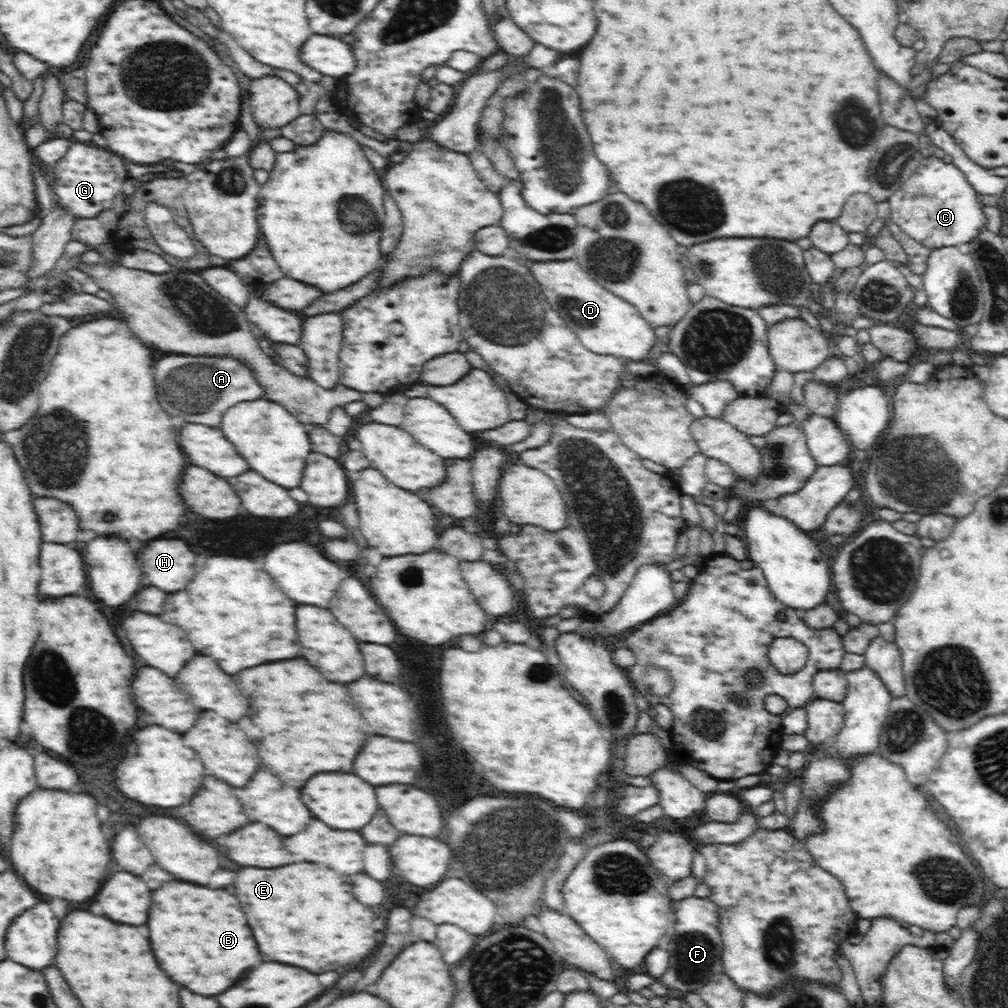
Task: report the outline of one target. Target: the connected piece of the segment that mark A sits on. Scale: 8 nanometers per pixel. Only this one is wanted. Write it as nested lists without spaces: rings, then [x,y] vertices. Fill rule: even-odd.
[[[167,355],[152,367],[156,400],[168,412],[177,429],[184,424],[206,424],[218,428],[228,408],[245,401],[265,398],[264,388],[252,375],[252,370],[233,356]]]

